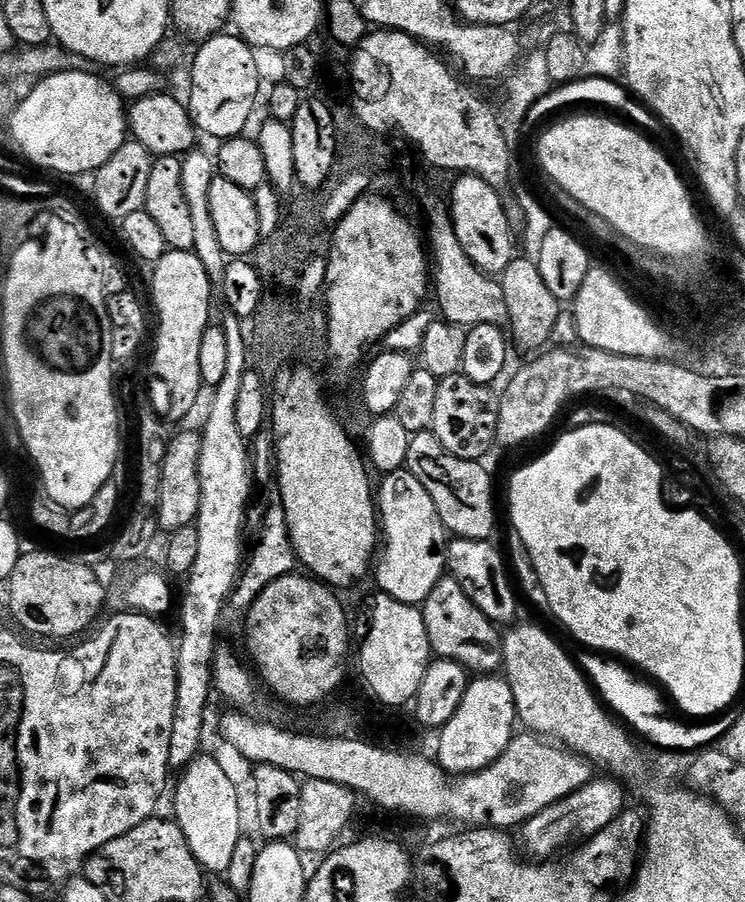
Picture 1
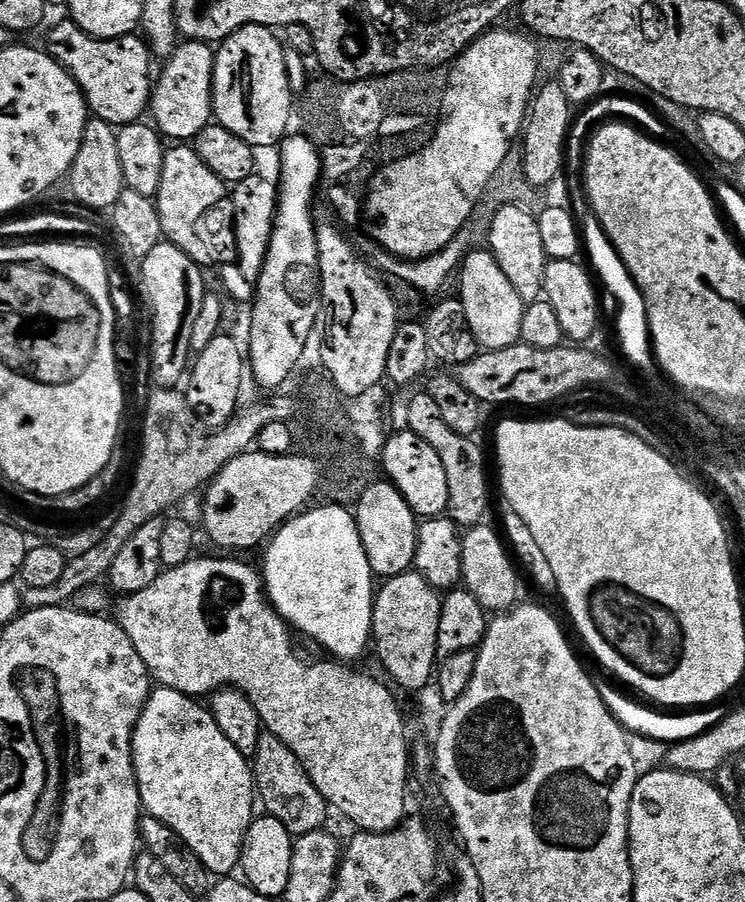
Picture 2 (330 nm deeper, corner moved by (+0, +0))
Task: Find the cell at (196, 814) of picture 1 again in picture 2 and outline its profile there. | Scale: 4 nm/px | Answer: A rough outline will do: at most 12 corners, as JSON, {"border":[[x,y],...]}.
{"border":[[157,687],[132,735],[143,811],[216,878],[258,793],[203,703]]}

